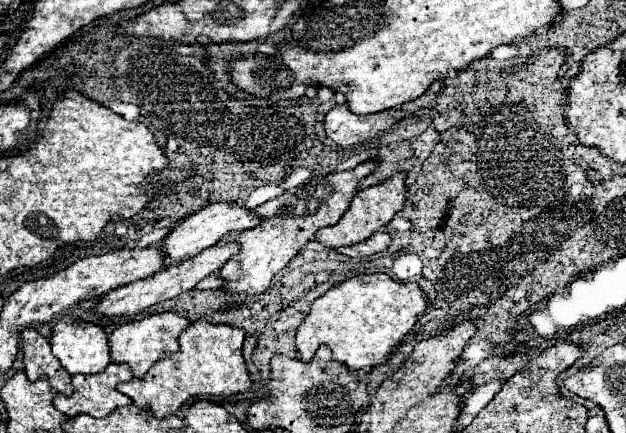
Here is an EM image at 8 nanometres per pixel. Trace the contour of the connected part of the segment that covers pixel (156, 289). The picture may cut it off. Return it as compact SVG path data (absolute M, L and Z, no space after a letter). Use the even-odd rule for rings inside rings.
M219 243L219 245L213 245L209 247L207 251L201 251L199 255L175 265L175 267L169 267L169 269L161 269L159 273L147 277L147 279L141 279L141 281L135 281L135 283L129 283L125 287L119 287L103 297L99 297L99 303L95 305L95 315L101 315L101 317L123 317L123 315L137 315L141 311L145 311L147 307L155 305L155 303L163 303L167 299L173 299L177 297L179 293L183 291L191 291L201 279L213 275L215 271L219 271L235 253L239 251L239 245L237 243Z

